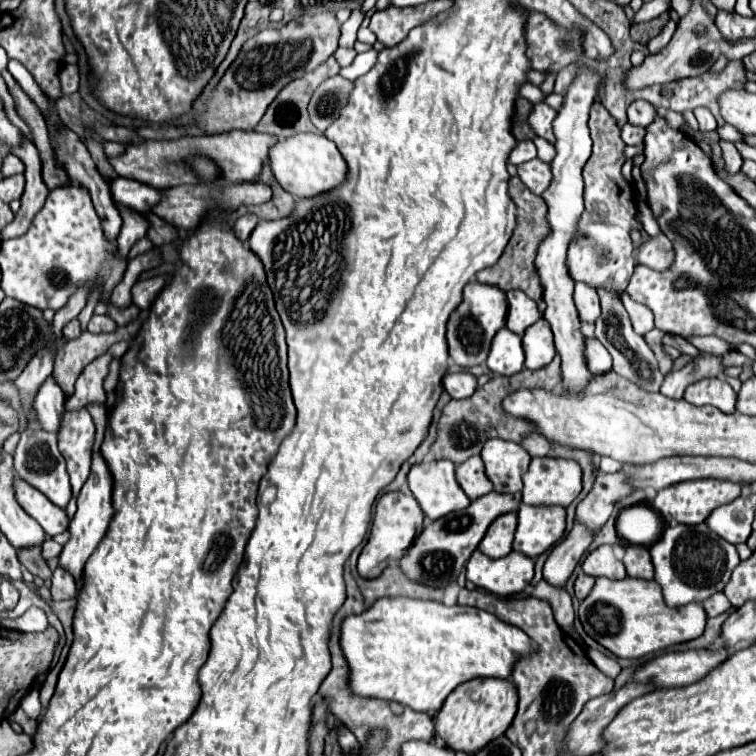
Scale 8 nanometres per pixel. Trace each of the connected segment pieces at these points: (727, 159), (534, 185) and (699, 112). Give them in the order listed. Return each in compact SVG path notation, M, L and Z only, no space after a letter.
M719 142L722 150L723 162L725 162L725 172L727 174L737 173L737 165L743 164L743 158L731 142Z
M533 158L529 162L523 162L517 166L517 174L519 178L523 180L523 184L533 192L533 194L541 194L549 182L551 182L551 170L549 170L549 164L539 160L539 158Z
M697 108L693 112L695 112L695 118L699 122L701 132L707 132L707 130L715 130L717 128L717 120L715 120L715 116L707 108Z

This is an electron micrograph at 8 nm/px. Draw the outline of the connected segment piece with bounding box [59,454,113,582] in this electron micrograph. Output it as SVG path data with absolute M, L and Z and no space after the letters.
M101 454L93 456L93 466L91 466L91 476L87 478L85 486L79 492L77 498L77 512L73 516L73 520L69 522L69 542L63 546L63 552L59 554L59 566L63 570L69 570L69 574L73 574L73 578L79 582L83 576L83 566L87 562L87 558L91 556L91 552L97 548L97 544L101 542L101 538L107 532L109 520L113 518L113 504L111 504L111 490L113 490L113 478L107 470L105 460L101 458Z

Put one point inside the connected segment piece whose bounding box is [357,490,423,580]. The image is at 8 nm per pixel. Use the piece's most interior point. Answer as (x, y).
(398, 519)

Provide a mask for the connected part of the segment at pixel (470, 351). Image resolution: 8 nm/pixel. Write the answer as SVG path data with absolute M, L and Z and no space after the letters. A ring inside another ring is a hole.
M469 282L463 290L463 302L457 306L457 310L451 314L447 322L447 342L449 342L451 360L465 370L483 364L489 356L493 336L497 334L499 328L505 326L505 318L507 318L505 292L495 286Z

